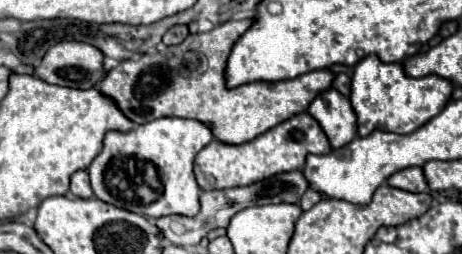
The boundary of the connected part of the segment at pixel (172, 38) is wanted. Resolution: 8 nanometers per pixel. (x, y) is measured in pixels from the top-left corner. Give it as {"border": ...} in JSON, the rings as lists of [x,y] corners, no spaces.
{"border":[[[173,26],[171,30],[167,30],[167,32],[165,32],[165,36],[163,36],[163,44],[167,44],[167,46],[181,44],[187,36],[189,36],[187,26]]]}

